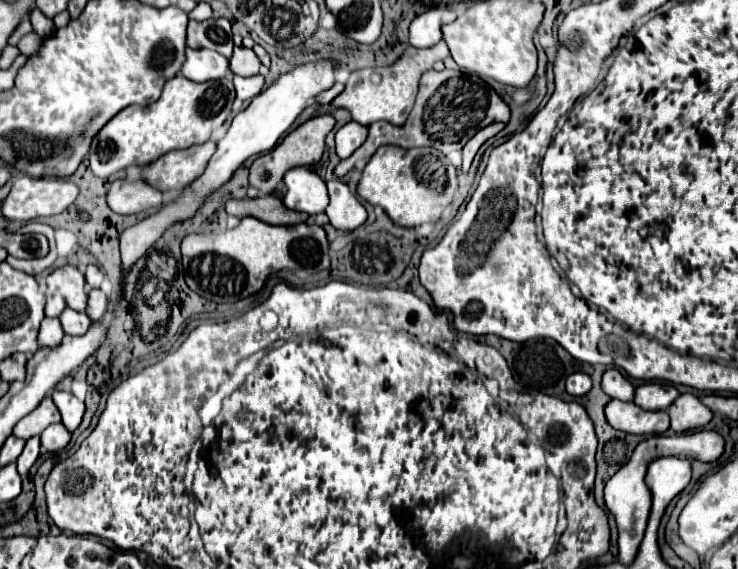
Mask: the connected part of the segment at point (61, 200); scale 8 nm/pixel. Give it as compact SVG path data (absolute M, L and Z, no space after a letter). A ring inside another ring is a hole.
M19 177L1 203L3 217L11 221L31 221L35 217L59 215L75 203L79 187L69 179Z

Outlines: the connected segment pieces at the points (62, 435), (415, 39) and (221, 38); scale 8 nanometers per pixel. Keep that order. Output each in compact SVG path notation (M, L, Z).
M63 423L57 425L49 425L43 433L41 433L41 447L43 451L61 451L71 439L71 433L65 429Z
M431 6L415 17L409 27L409 43L413 47L433 47L441 41L441 23L451 23L455 13L442 6Z
M223 17L189 23L187 29L187 47L191 49L211 49L231 57L233 53L233 39L231 39L231 23Z

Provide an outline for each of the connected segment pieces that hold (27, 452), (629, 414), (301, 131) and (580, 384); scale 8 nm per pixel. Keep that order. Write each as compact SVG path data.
M33 437L33 439L27 441L23 453L17 459L17 471L19 471L21 477L25 477L29 473L29 469L37 461L37 457L39 457L39 437Z
M617 399L605 407L605 417L611 427L633 435L655 435L669 429L667 411L645 411L635 403L623 403Z
M319 115L319 117L313 117L309 119L307 123L299 125L295 131L291 131L273 151L257 157L251 165L251 173L249 173L249 183L253 187L257 187L263 195L269 195L275 191L275 187L281 183L285 171L293 169L293 167L299 167L299 165L315 165L319 163L323 151L325 151L325 137L327 133L333 129L335 125L335 119L331 115Z
M573 373L567 377L567 393L579 397L587 395L591 389L591 377L587 373Z

